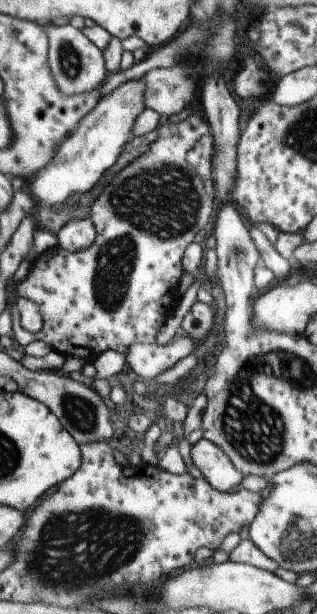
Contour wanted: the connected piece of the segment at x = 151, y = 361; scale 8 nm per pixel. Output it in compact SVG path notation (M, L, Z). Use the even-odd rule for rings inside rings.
M178 332L173 338L174 341L165 345L131 343L123 355L125 364L141 381L156 377L179 359L192 354L196 345L196 341L186 333Z

